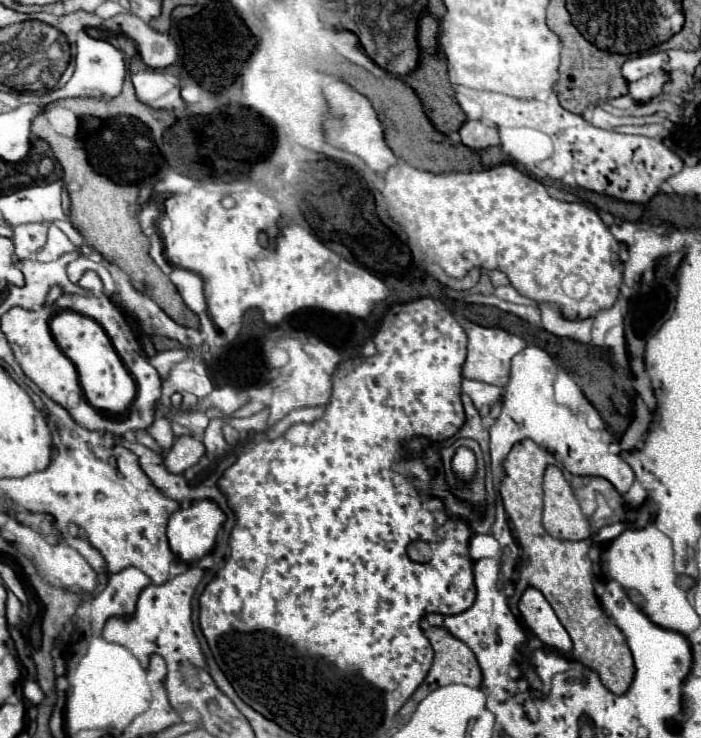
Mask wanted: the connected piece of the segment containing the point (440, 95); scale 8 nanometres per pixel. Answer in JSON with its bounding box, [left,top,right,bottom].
[402,50,466,134]

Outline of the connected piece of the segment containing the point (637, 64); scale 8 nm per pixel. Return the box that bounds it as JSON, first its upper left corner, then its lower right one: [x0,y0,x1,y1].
[622,52,668,82]

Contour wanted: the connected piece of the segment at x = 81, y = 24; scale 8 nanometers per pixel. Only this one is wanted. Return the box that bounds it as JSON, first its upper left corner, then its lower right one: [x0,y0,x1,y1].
[54,10,90,38]

